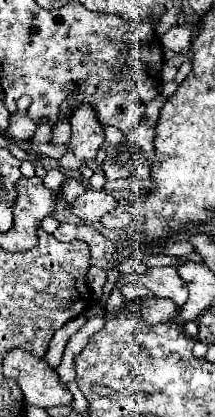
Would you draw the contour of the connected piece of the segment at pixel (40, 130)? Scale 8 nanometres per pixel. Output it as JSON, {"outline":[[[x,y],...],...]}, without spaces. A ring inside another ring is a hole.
{"outline":[[[41,121],[39,125],[37,125],[37,131],[33,133],[33,137],[29,139],[33,145],[39,145],[39,143],[49,143],[51,141],[51,127],[53,125],[49,125],[47,121]]]}

